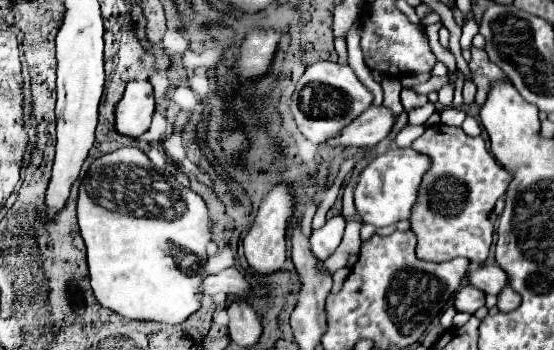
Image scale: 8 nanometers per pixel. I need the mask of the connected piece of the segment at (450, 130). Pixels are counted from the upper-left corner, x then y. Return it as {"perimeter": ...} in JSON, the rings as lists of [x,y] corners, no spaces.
{"perimeter":[[[436,124],[428,126],[412,148],[430,158],[430,168],[418,188],[418,200],[410,214],[412,230],[418,238],[416,256],[420,260],[444,262],[454,256],[464,256],[472,264],[482,264],[488,258],[494,226],[488,220],[496,200],[510,184],[506,172],[486,150],[484,140],[464,136],[462,128]]]}

